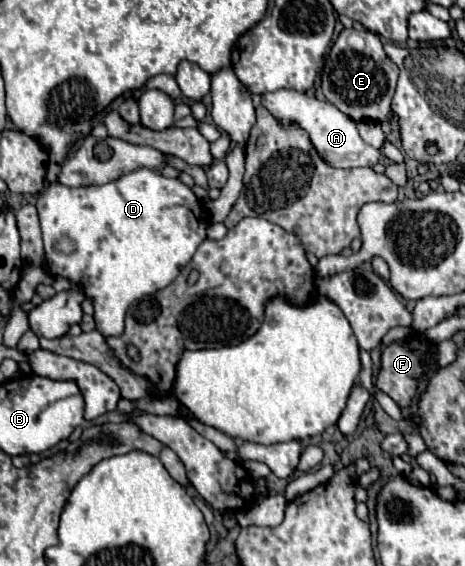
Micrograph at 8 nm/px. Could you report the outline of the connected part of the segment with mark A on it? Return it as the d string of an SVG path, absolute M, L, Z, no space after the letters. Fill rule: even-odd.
M278 90L278 92L266 92L262 94L262 106L266 110L270 110L270 114L284 126L298 126L302 128L310 142L314 144L316 152L320 154L320 158L332 166L332 168L358 168L358 166L376 166L378 158L380 158L380 150L372 148L370 144L366 144L360 134L358 134L358 126L354 120L350 120L346 114L338 112L338 108L334 108L330 102L326 100L316 100L314 96L310 98L304 92L298 90Z

